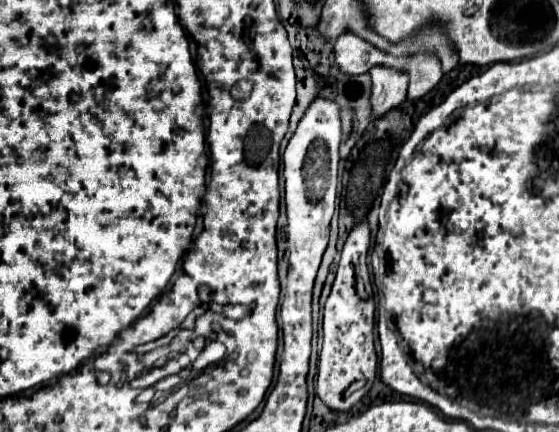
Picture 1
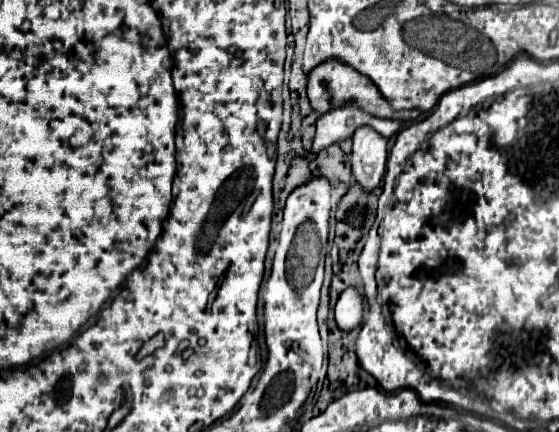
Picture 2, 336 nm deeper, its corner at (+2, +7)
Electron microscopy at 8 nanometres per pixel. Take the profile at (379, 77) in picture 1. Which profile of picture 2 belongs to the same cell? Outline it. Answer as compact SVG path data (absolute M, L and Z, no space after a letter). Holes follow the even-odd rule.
M367 127L359 129L353 135L351 151L353 179L365 191L371 193L385 175L385 163L387 163L387 139L379 139L375 131L367 131Z

